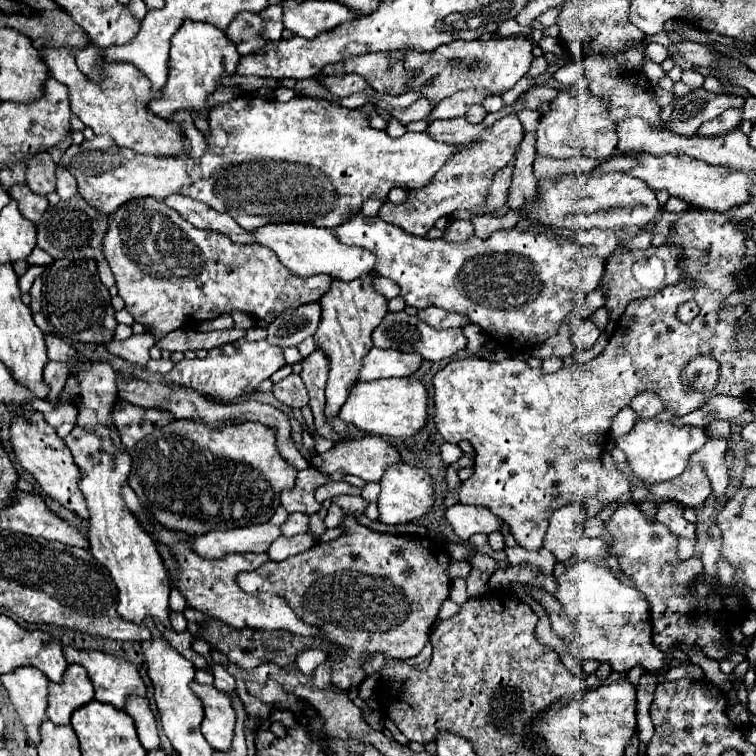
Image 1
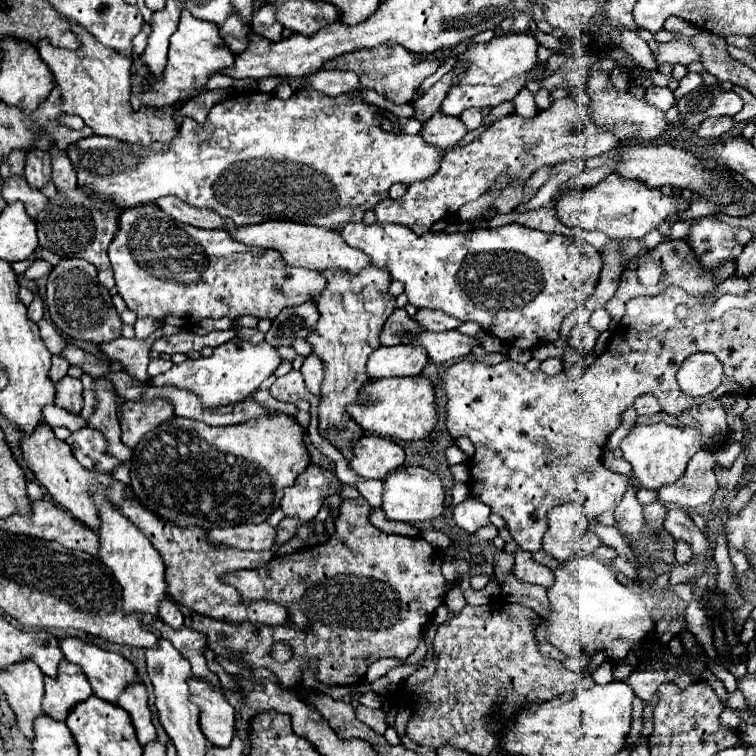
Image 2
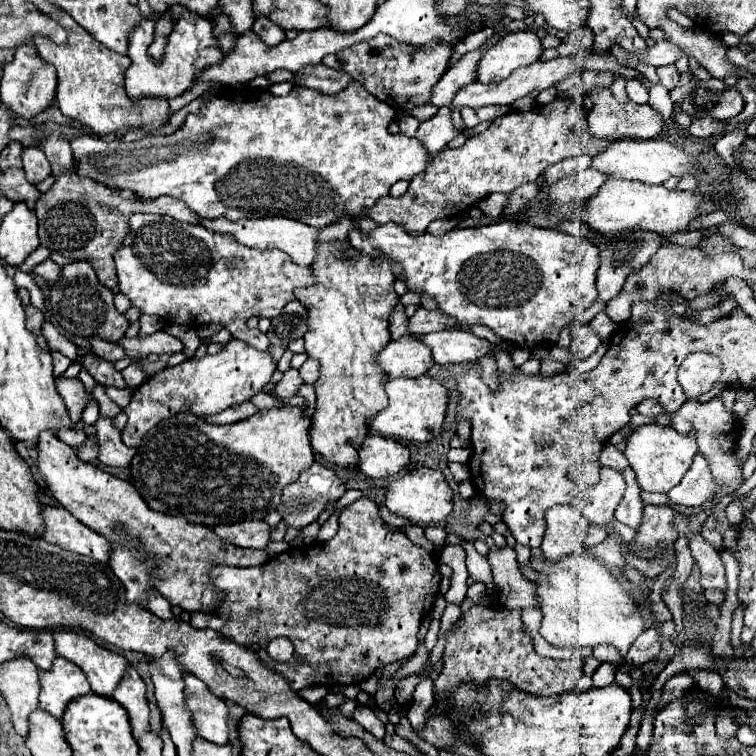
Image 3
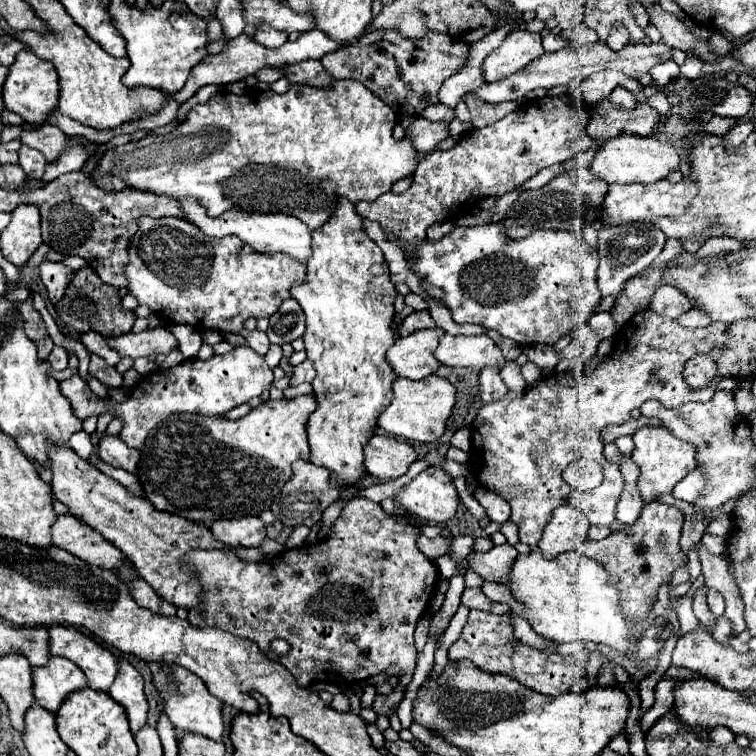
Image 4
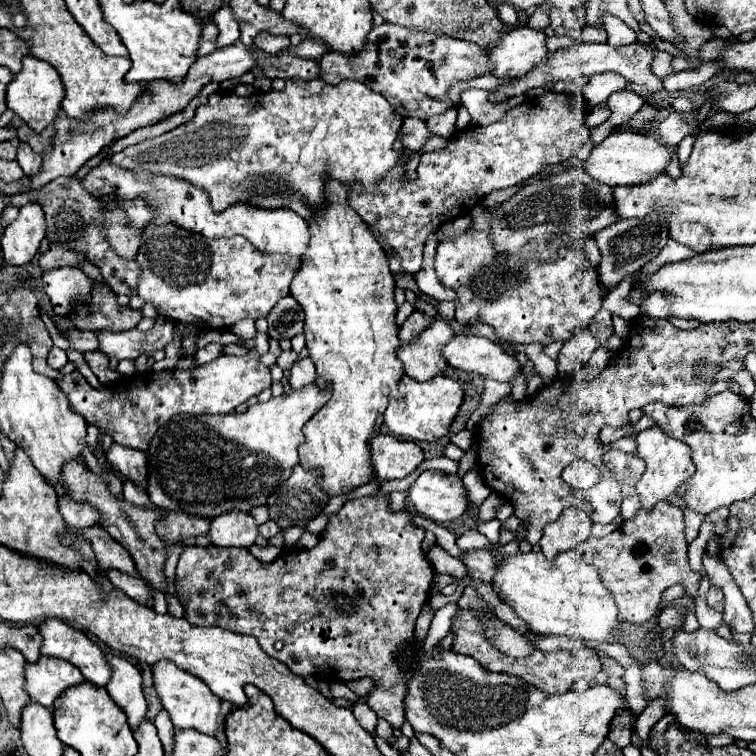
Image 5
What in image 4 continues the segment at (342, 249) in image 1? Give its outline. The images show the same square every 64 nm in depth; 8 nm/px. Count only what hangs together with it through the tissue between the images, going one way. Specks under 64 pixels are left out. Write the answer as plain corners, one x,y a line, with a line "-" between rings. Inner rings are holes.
190,196
180,198
178,204
180,204
180,210
184,214
184,220
192,222
206,236
224,238
228,234
236,234
236,236
244,238
244,242
248,242
258,252
272,252
272,254
284,252
284,254
290,254
292,258
296,258
300,262
306,262
312,254
310,228
304,226
304,222
300,222
298,218
292,218
288,214
242,214
242,210
228,210
218,218
210,218
206,214
206,208
196,198
190,198

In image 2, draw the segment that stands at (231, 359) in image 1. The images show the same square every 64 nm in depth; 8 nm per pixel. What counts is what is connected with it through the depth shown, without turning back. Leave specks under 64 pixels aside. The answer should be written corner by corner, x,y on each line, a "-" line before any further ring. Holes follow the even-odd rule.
232,338
230,342
218,346
214,354
208,358
196,358
196,360
188,358
186,362
172,366
168,372
150,378
148,386
174,386
174,388
190,390
202,400
204,408
218,408
250,398
258,390
258,386
268,376
274,374
278,364
280,364
280,356
268,342
254,346
246,340

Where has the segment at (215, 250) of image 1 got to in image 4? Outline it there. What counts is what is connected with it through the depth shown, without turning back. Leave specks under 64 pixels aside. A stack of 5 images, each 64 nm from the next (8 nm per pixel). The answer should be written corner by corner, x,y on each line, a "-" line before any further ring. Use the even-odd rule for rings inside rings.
140,218
140,230
130,240
128,256
128,292
136,296
140,304
150,306
154,314
162,314
174,324
244,334
250,348
262,356
270,346
268,336
264,332
246,332
242,328
244,322
248,318
270,318
278,310
280,302
290,298
292,284
306,274
306,266
288,254
260,254
236,236
206,238
196,226
182,218

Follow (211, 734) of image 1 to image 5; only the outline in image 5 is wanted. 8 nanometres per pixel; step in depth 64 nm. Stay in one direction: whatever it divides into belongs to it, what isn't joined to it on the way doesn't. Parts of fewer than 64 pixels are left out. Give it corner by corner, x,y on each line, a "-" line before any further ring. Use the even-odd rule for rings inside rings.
160,660
152,666
152,680
154,680
154,688
158,692
158,698
164,706
164,710
168,710
172,724
176,728
194,728
194,730
202,730
204,734
214,734
218,728
218,712
220,712
220,698
216,698
212,694
212,690
196,676
176,668
174,662
168,660

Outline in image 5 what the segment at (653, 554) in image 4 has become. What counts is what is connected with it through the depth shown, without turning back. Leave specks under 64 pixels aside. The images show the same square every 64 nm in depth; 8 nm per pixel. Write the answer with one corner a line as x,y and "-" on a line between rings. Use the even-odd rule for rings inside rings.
658,502
652,512
638,510
632,520
626,520
612,534
586,540
584,560
598,568
604,586
614,594
618,618
638,624
654,616
666,588
682,584
690,596
696,596
702,578
702,574
694,572
688,564
684,514
670,502

